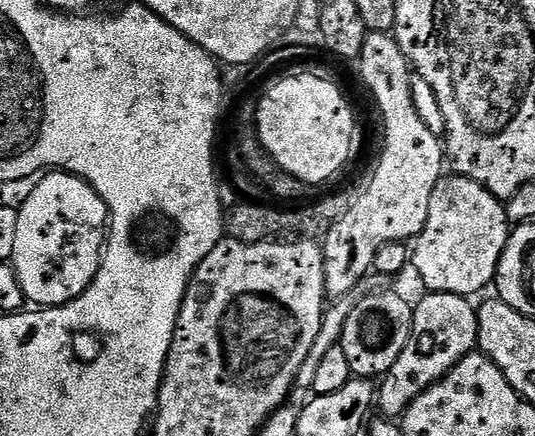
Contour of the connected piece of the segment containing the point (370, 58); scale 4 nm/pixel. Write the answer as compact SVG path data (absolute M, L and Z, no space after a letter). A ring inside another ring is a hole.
M376 32L367 34L364 41L362 56L362 79L382 114L382 131L386 136L382 139L382 156L362 191L362 196L351 202L350 207L332 225L332 229L321 240L320 246L324 253L324 277L326 278L326 294L330 297L346 297L346 294L365 277L371 274L376 253L384 249L389 243L406 243L418 238L428 221L428 205L432 201L432 189L436 189L439 179L443 178L444 147L439 136L433 135L420 121L420 113L416 113L416 105L412 105L412 85L410 76L412 68L410 60L406 58L403 44L394 40L393 34Z

